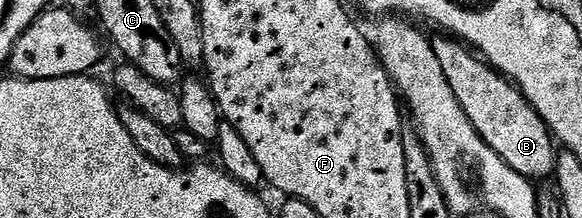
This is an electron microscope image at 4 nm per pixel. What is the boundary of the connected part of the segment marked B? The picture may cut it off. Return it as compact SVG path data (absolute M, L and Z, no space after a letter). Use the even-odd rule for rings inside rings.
M451 36L439 37L432 38L434 56L438 56L438 64L442 64L442 72L446 72L446 80L450 88L454 88L454 96L458 96L462 110L470 116L478 136L482 136L488 147L498 152L498 156L523 178L551 179L556 172L558 143L530 100L526 100L524 93L510 79L484 61L471 46Z

